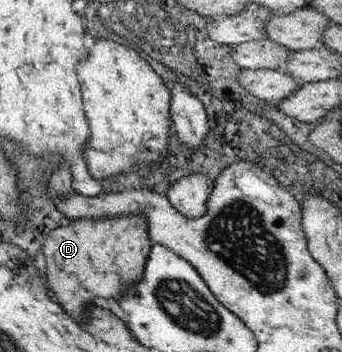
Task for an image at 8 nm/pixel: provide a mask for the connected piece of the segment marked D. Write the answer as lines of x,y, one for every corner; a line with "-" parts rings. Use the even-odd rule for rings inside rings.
129,214
110,218
74,218
68,226
59,226
45,236
41,252
45,257
45,277
49,291
61,305
61,299
77,307
63,307
77,323
83,321
83,301
94,297
115,299
144,271
150,245
143,214
-
63,273
63,279
61,279

